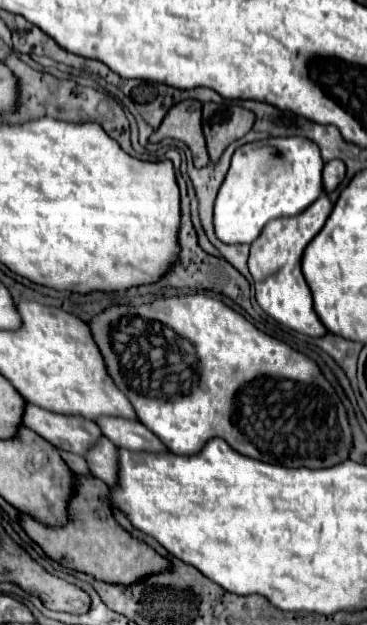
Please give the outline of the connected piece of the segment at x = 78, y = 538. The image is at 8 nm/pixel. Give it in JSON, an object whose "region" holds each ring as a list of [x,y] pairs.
{"region":[[[75,477],[77,493],[71,499],[69,507],[69,525],[63,529],[45,527],[31,519],[29,515],[21,515],[21,525],[27,531],[27,535],[45,551],[47,557],[61,563],[67,569],[81,571],[91,575],[97,581],[103,583],[115,583],[115,585],[133,585],[141,579],[171,569],[169,559],[161,557],[153,547],[149,547],[145,541],[129,535],[113,517],[111,505],[105,501],[105,495],[109,493],[109,487],[97,479],[97,477]]]}

